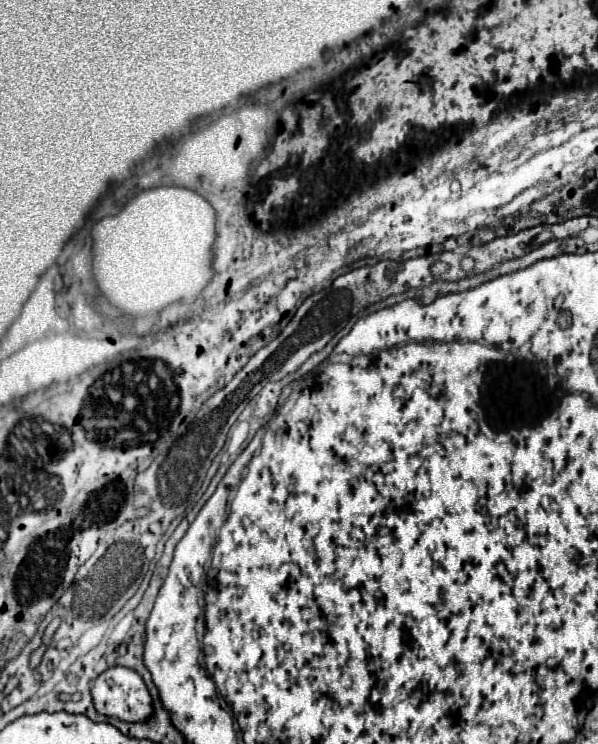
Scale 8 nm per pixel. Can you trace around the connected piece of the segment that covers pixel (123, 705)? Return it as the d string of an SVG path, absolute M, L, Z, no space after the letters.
M109 667L91 687L95 709L121 721L143 721L151 715L151 695L143 679L125 667Z

